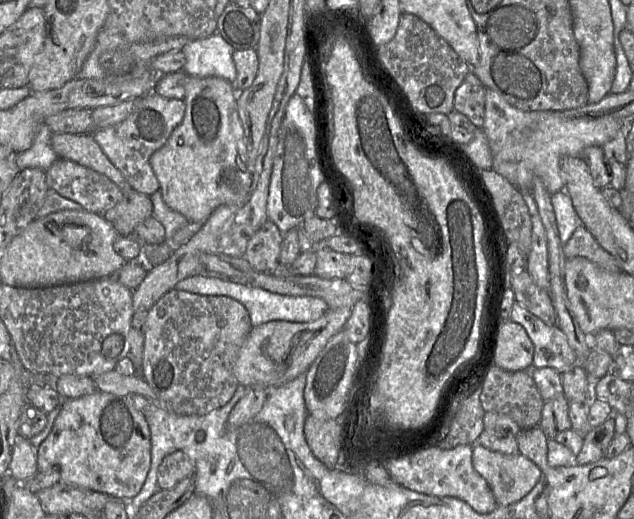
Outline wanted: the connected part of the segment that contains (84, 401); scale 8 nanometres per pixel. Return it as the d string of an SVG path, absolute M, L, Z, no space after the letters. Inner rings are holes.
M97 390L90 395L65 400L50 433L37 447L38 472L58 468L59 481L66 484L99 492L110 498L131 500L135 497L141 490L151 466L151 441L146 418L136 409L131 396L118 396Z

